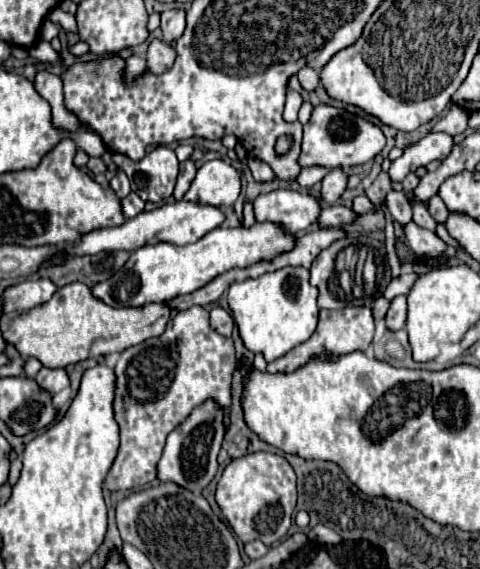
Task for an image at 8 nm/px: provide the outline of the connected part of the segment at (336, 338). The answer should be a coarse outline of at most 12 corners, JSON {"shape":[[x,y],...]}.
{"shape":[[369,307],[321,309],[317,331],[269,373],[293,373],[321,353],[367,351]]}

